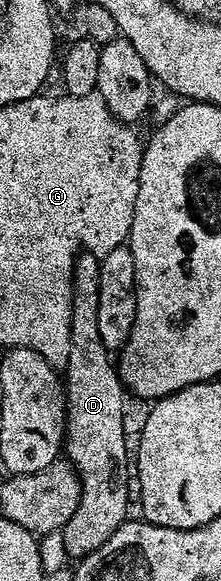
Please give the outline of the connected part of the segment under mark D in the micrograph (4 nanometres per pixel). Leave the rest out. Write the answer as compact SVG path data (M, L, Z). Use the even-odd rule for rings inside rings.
M93 256L79 257L74 272L74 311L72 312L72 352L68 356L68 364L64 371L64 385L66 387L66 440L64 443L64 454L75 471L80 472L80 481L82 484L82 499L78 502L76 514L72 516L72 520L68 520L66 529L61 531L64 536L64 544L68 550L68 556L71 560L81 560L92 556L100 548L104 548L104 544L108 544L108 540L113 534L125 526L130 514L130 490L126 487L126 478L122 475L122 465L126 462L126 398L124 387L120 379L120 375L116 369L115 363L110 363L112 358L111 351L104 348L104 344L100 340L100 320L98 313L100 312L100 262Z

